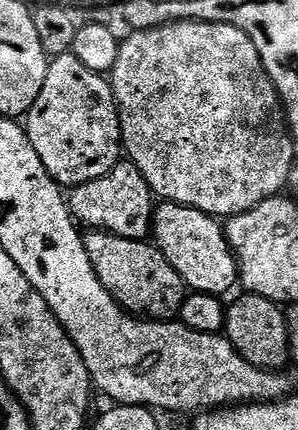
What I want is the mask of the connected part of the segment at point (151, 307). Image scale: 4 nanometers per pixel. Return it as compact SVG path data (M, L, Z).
M102 230L85 233L84 243L96 274L125 310L152 320L172 320L179 315L186 299L186 285L159 246L148 240L123 238Z

